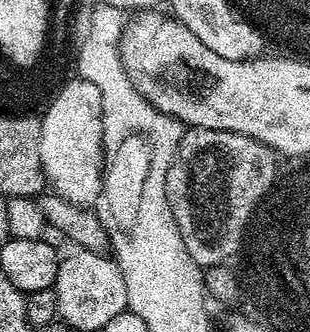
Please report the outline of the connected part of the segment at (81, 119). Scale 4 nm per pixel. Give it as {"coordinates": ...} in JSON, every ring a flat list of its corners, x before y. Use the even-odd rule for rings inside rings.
{"coordinates":[[80,79,67,82,40,120,42,127,40,154,42,156,42,171,48,188,73,205,96,206,97,196,101,193,101,176,105,173,103,107,99,99,99,87,95,87,95,83,87,83]]}

